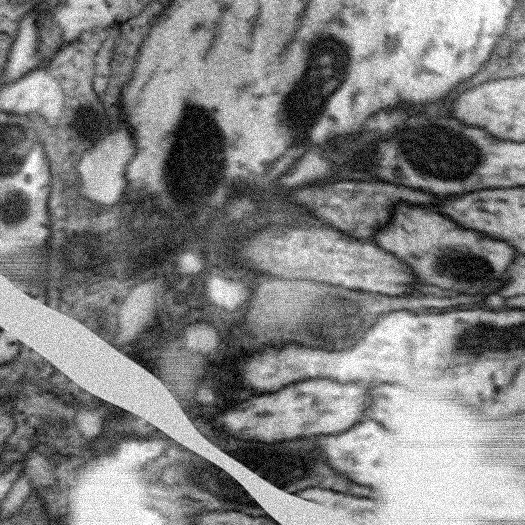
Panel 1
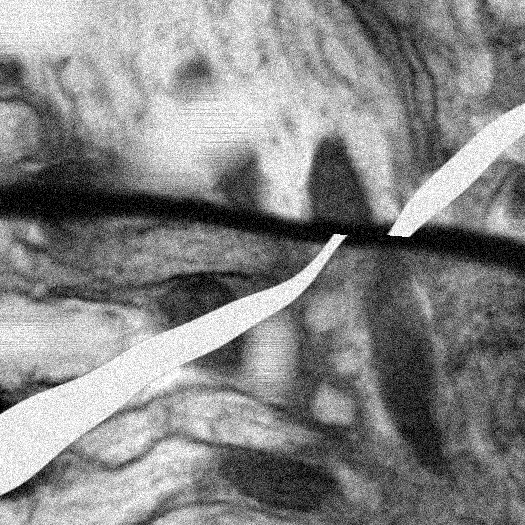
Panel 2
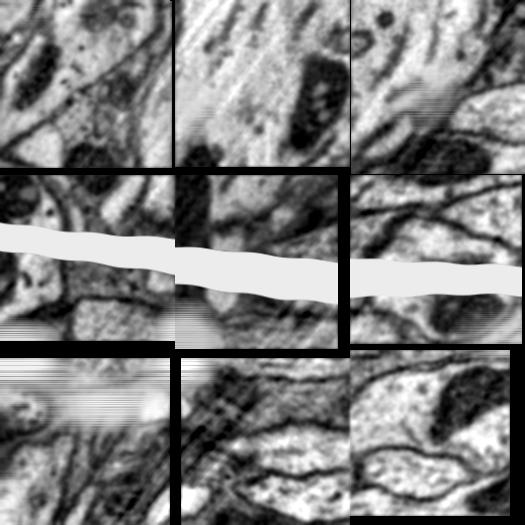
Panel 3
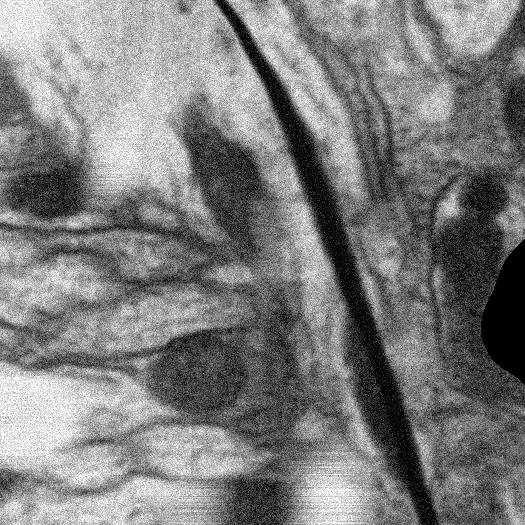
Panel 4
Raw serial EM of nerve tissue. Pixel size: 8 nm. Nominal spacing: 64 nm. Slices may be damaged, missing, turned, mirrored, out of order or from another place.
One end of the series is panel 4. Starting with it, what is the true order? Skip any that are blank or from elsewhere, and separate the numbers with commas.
4, 2, 1, 3

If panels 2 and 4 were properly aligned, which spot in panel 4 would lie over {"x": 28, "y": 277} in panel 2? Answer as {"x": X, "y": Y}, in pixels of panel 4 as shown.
{"x": 16, "y": 349}

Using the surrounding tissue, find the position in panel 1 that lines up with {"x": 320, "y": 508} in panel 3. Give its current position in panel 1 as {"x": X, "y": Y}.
{"x": 288, "y": 425}

